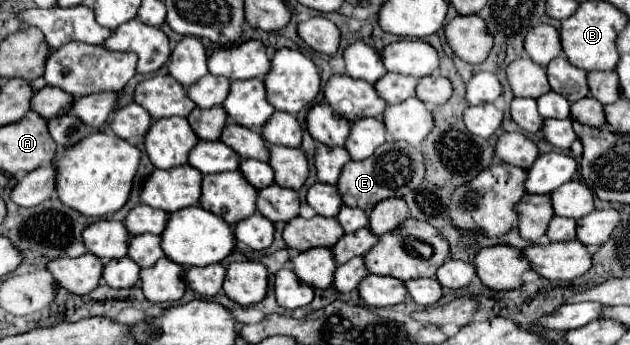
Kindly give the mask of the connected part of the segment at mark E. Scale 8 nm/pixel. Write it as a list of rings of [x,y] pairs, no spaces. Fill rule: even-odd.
[[[388,141],[380,145],[372,157],[364,161],[350,161],[338,179],[338,191],[346,207],[360,207],[370,211],[378,201],[388,197],[404,197],[408,191],[416,189],[424,177],[424,155],[420,149],[408,143]]]

